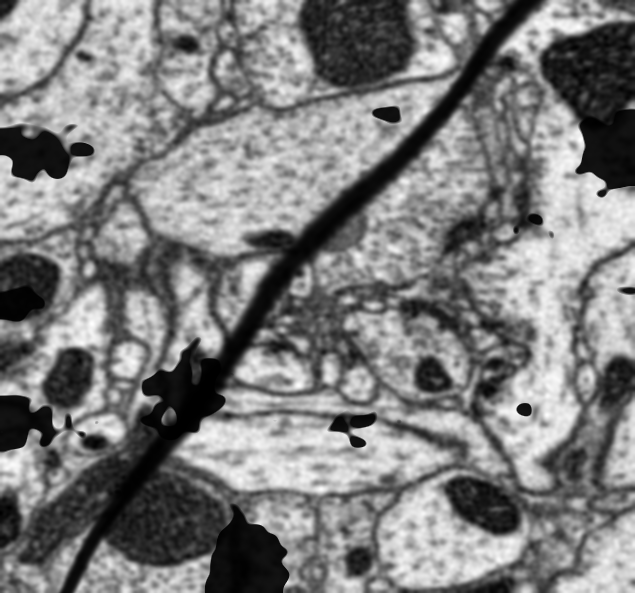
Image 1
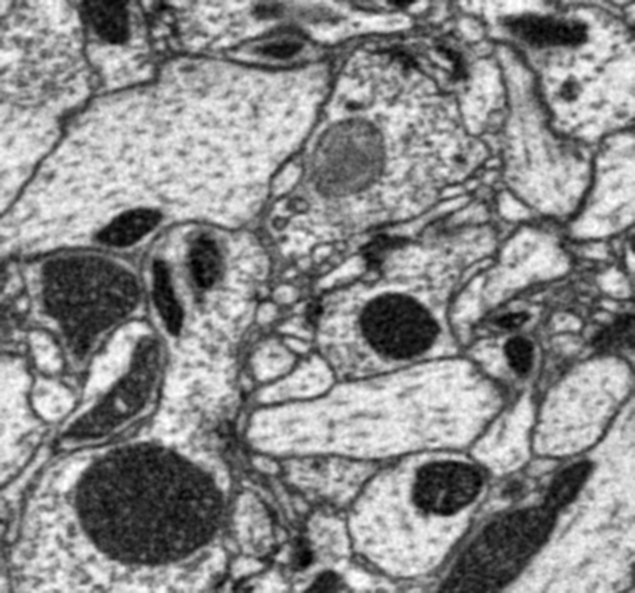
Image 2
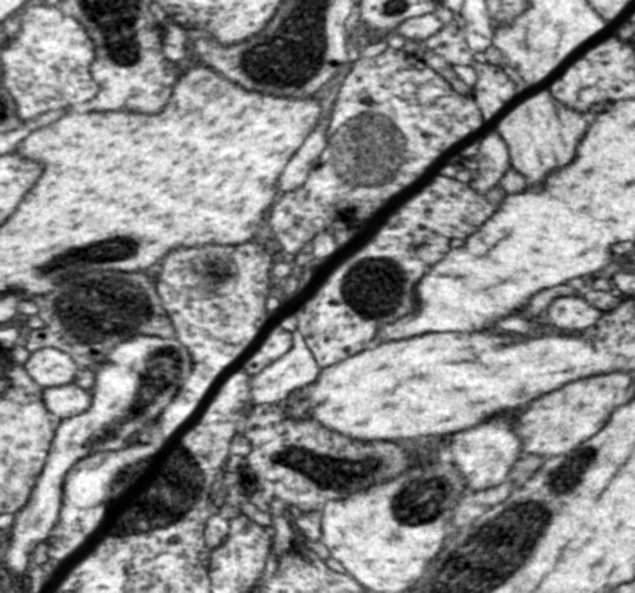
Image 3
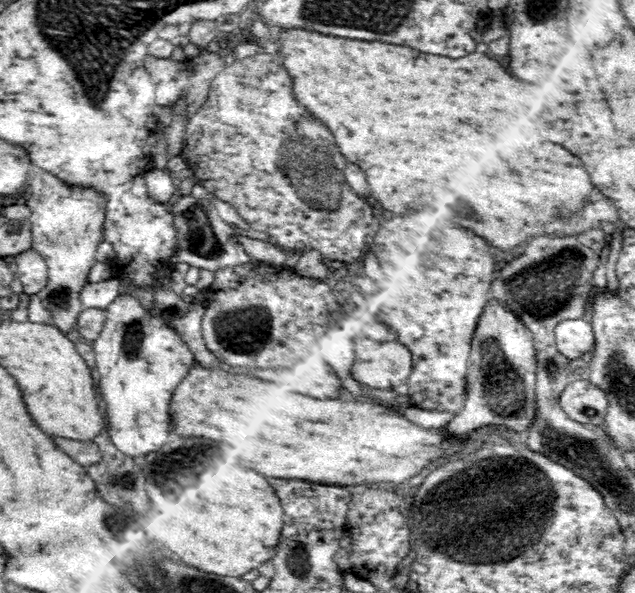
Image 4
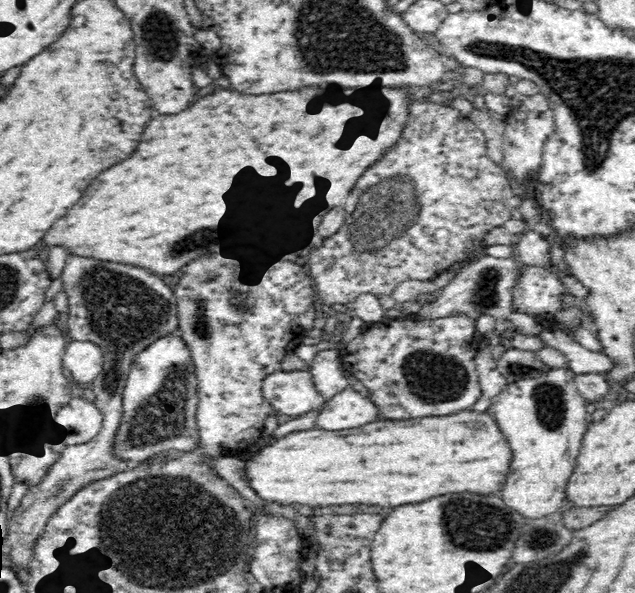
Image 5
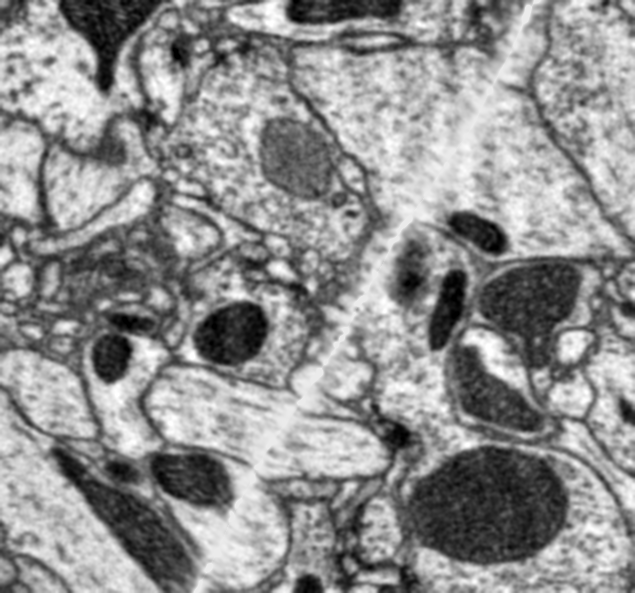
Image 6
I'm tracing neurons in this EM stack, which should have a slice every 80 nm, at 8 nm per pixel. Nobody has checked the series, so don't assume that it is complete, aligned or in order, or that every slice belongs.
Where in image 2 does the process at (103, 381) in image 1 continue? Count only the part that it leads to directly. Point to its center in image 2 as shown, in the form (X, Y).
(6, 432)

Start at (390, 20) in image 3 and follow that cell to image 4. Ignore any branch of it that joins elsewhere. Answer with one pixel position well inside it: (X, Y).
(58, 71)

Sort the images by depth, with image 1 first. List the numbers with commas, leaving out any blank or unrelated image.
1, 4, 5, 6, 2, 3

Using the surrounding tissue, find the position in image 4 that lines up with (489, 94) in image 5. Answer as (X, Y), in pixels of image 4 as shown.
(208, 38)

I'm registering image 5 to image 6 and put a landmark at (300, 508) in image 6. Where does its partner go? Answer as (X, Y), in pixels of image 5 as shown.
(360, 531)

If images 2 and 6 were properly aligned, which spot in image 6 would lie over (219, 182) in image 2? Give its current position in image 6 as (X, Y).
(417, 175)

